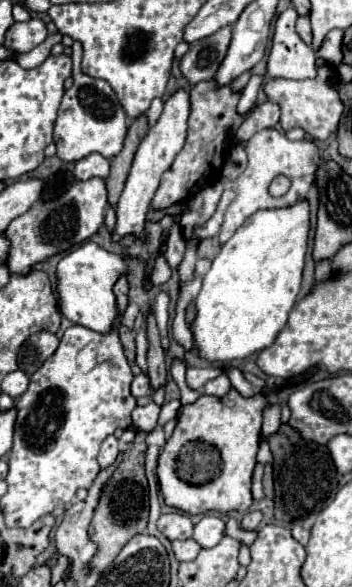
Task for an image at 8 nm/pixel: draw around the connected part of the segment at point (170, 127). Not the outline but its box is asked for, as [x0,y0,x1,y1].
[113,88,191,238]

